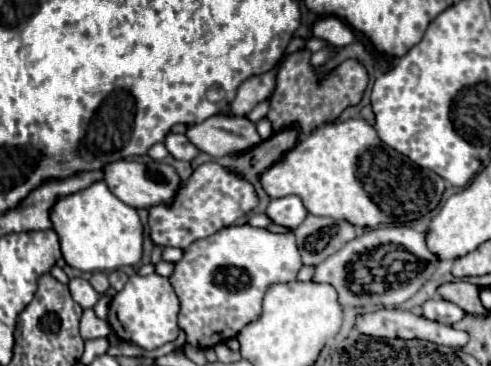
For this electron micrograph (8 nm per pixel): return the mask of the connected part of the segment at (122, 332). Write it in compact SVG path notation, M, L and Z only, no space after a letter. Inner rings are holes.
M151 273L147 277L133 275L127 285L113 297L109 307L109 325L123 339L137 343L143 349L157 349L179 335L177 327L179 299L167 277Z

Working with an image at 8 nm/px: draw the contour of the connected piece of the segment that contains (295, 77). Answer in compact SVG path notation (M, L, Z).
M301 49L289 55L279 69L277 89L267 113L267 119L271 121L275 131L279 131L279 127L291 127L297 123L297 127L301 127L301 133L307 135L313 131L313 127L335 121L347 105L357 105L361 101L361 95L367 87L367 73L363 67L359 67L359 63L343 63L335 79L327 79L327 83L315 83L315 73L309 65L309 57L311 51Z

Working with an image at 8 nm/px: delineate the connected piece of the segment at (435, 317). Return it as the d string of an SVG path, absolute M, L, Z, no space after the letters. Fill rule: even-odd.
M429 299L421 305L421 313L425 319L429 321L439 321L439 323L457 323L459 319L465 317L465 311L459 309L457 305L453 303L447 303L443 299Z

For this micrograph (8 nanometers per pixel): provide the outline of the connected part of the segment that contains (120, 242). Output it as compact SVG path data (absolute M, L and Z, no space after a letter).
M103 181L61 197L51 207L51 223L59 237L61 255L67 265L81 271L115 271L141 259L143 227L133 207L119 201Z

